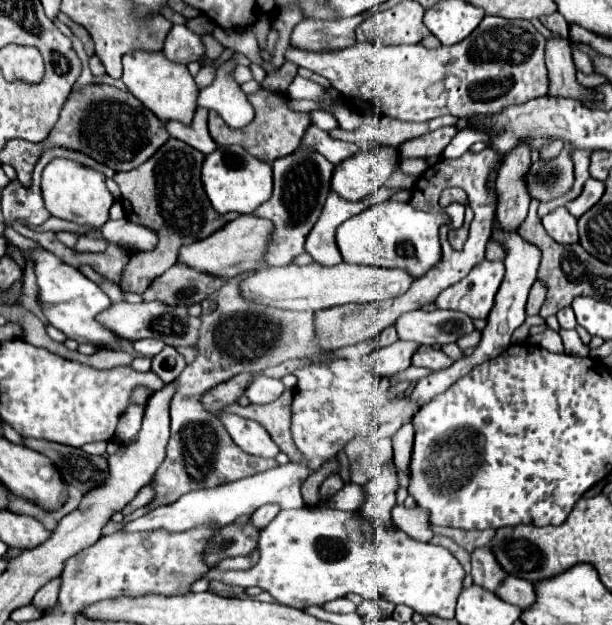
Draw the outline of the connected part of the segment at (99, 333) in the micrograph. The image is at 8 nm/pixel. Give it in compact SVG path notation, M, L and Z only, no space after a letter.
M33 250L29 254L29 260L33 262L33 270L37 276L37 286L39 286L39 306L51 326L61 330L67 338L77 340L79 344L95 344L95 346L111 346L117 336L111 334L107 328L97 324L95 316L111 306L109 296L91 282L87 276L83 276L77 268L65 264L59 260L55 254L47 250Z

